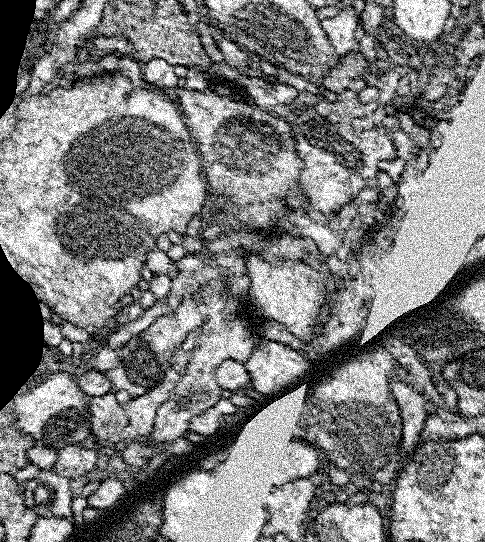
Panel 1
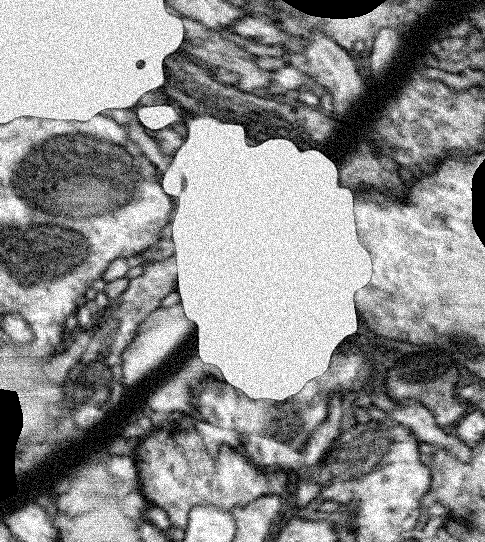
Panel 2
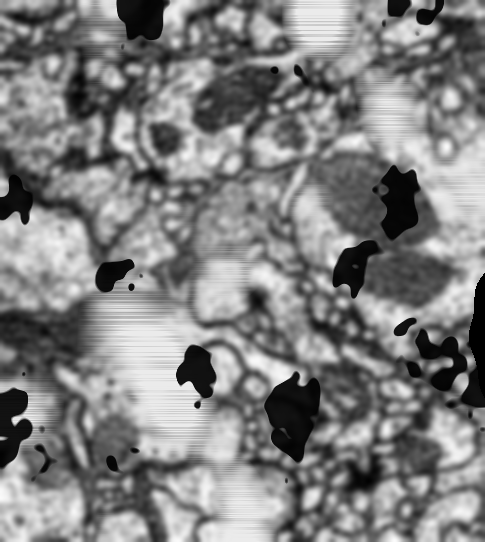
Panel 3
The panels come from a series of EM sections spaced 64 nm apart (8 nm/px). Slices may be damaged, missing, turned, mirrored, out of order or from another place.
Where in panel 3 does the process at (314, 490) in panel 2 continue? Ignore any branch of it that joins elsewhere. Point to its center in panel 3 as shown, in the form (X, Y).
(127, 483)

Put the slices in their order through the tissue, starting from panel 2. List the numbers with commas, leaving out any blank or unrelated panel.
2, 3, 1

